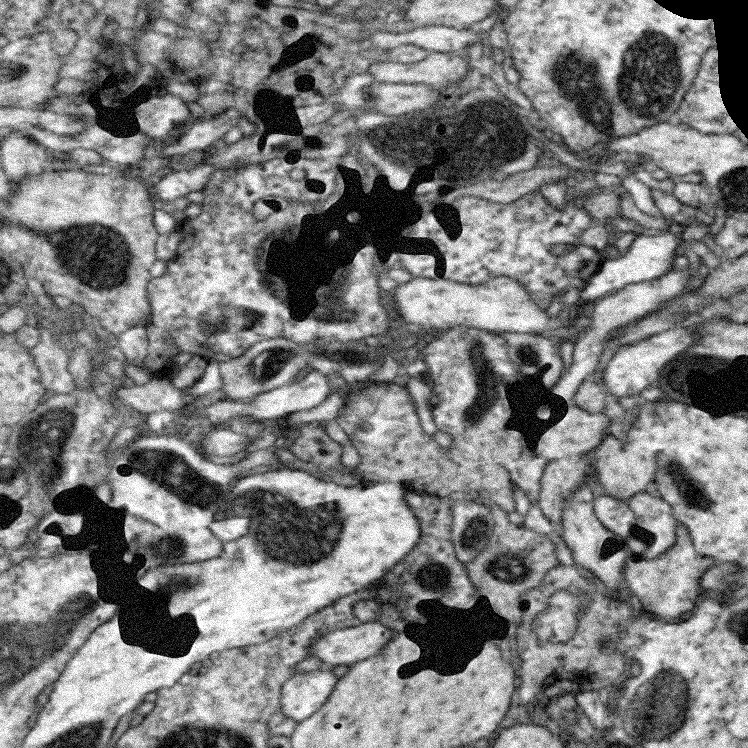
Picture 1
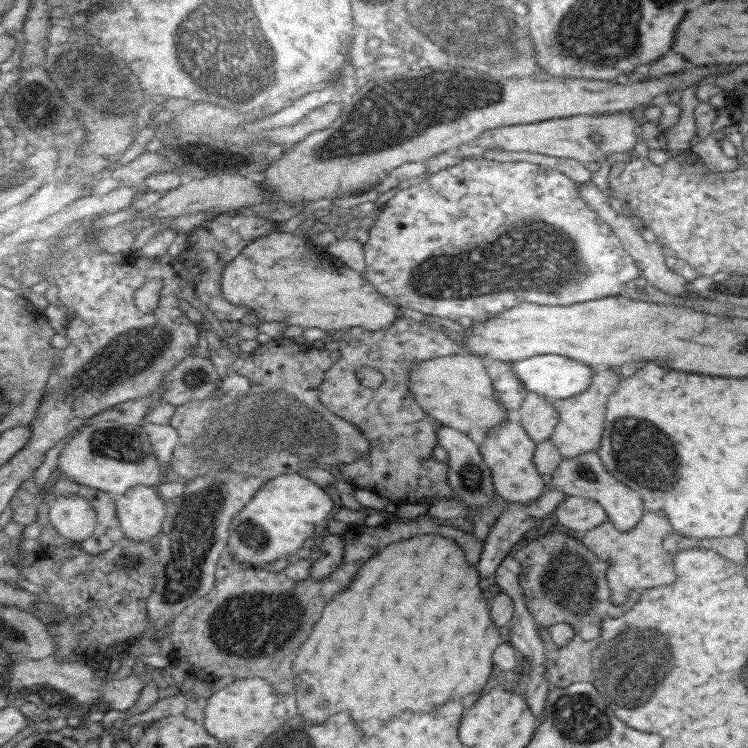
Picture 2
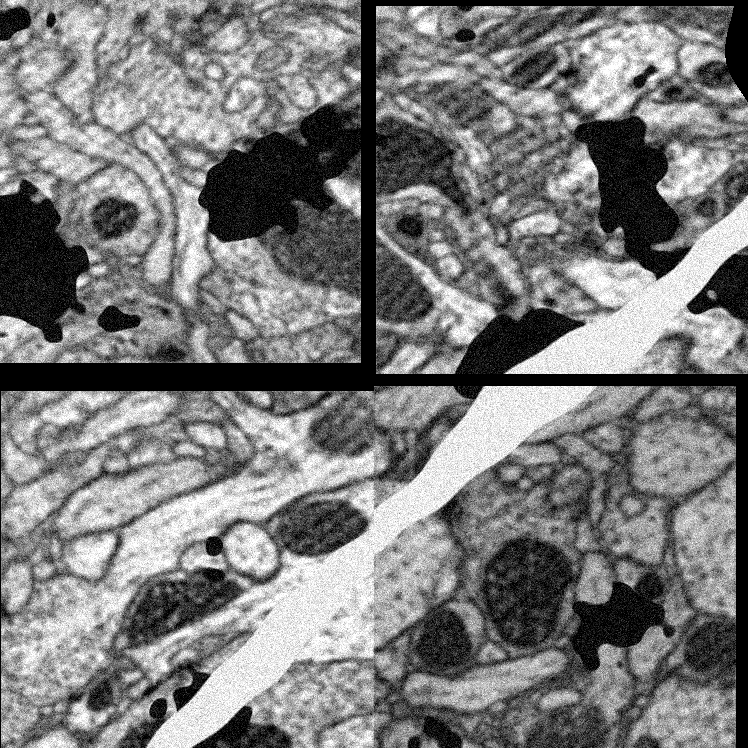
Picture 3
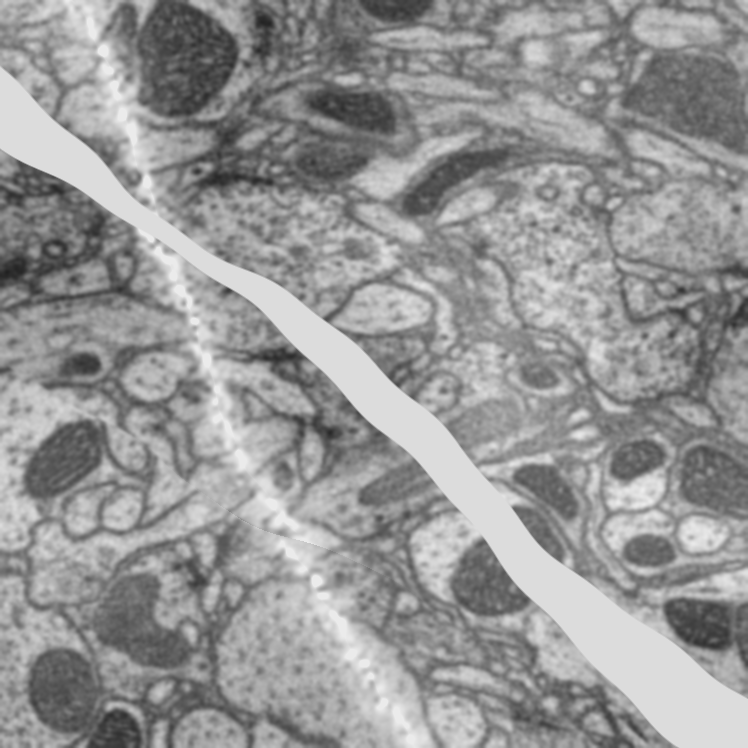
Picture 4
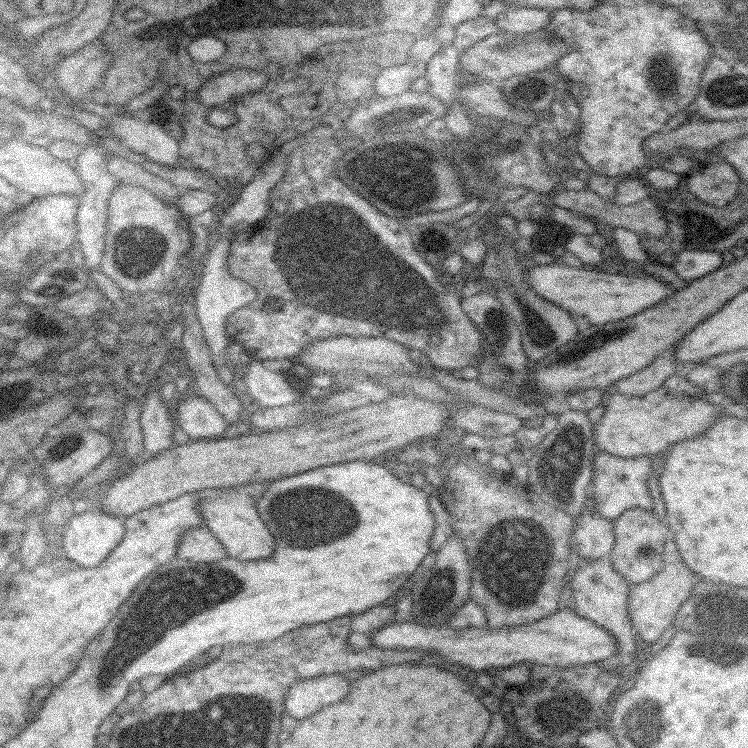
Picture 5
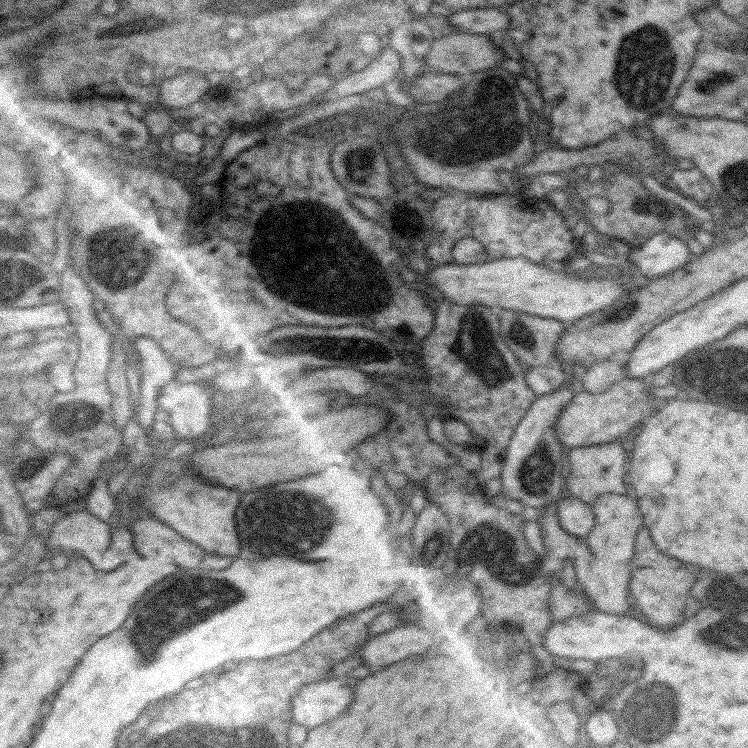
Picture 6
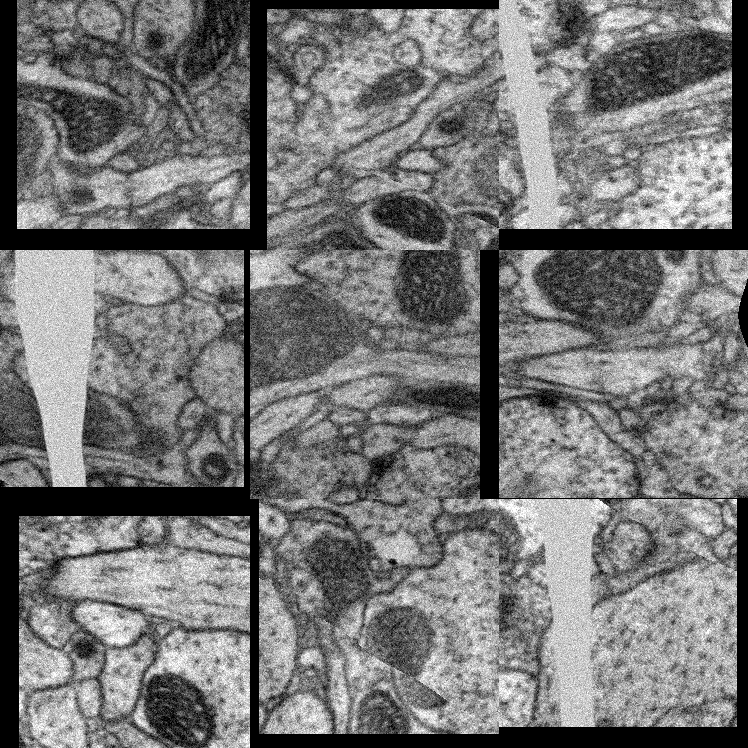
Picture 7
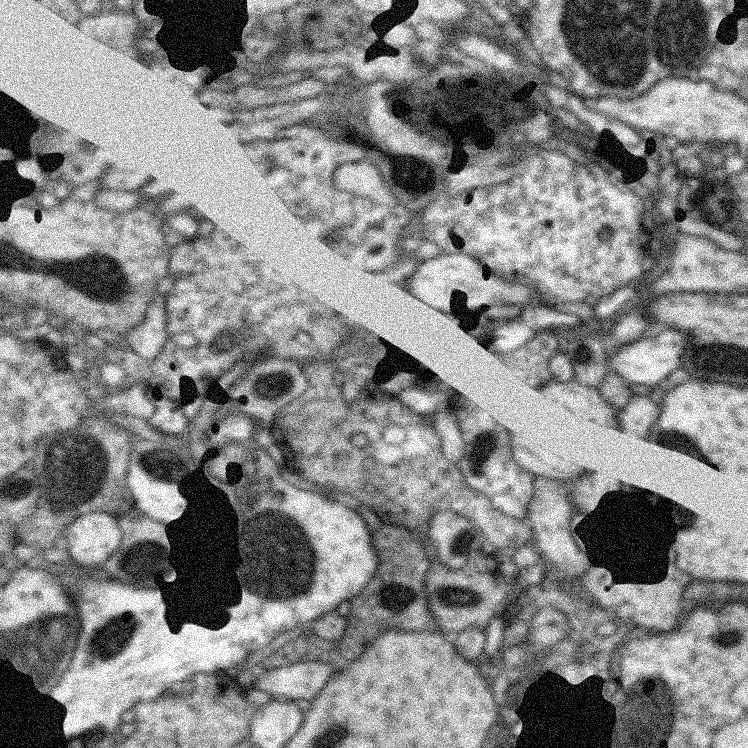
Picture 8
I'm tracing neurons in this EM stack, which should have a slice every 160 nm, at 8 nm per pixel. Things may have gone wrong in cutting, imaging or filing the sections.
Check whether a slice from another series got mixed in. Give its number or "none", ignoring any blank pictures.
none

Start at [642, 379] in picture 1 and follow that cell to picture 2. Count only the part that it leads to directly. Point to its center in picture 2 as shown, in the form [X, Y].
[554, 376]

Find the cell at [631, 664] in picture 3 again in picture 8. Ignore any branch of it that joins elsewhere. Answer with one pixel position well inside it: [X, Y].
[649, 597]

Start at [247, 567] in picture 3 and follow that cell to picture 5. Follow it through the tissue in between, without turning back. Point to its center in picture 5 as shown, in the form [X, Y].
[234, 516]

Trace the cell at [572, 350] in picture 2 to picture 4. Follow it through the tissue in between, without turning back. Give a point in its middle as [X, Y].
[39, 343]

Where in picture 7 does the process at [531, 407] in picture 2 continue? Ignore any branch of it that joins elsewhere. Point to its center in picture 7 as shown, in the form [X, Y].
[88, 654]

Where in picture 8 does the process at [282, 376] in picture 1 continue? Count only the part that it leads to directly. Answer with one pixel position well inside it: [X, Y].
[272, 383]

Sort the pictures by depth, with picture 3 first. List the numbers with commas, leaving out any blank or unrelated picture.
3, 5, 6, 1, 8, 4, 7, 2

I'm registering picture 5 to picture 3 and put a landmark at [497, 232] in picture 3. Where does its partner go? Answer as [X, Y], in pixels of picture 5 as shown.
[526, 258]

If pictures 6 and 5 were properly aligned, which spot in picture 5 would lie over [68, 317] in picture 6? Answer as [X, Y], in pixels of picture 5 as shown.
[78, 311]

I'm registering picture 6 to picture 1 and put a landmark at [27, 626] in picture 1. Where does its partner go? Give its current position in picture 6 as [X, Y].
[28, 637]

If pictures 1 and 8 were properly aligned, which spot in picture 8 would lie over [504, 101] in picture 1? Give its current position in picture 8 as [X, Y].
[529, 65]

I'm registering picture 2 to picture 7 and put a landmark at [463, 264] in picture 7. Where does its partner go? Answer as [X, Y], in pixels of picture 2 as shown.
[256, 24]

